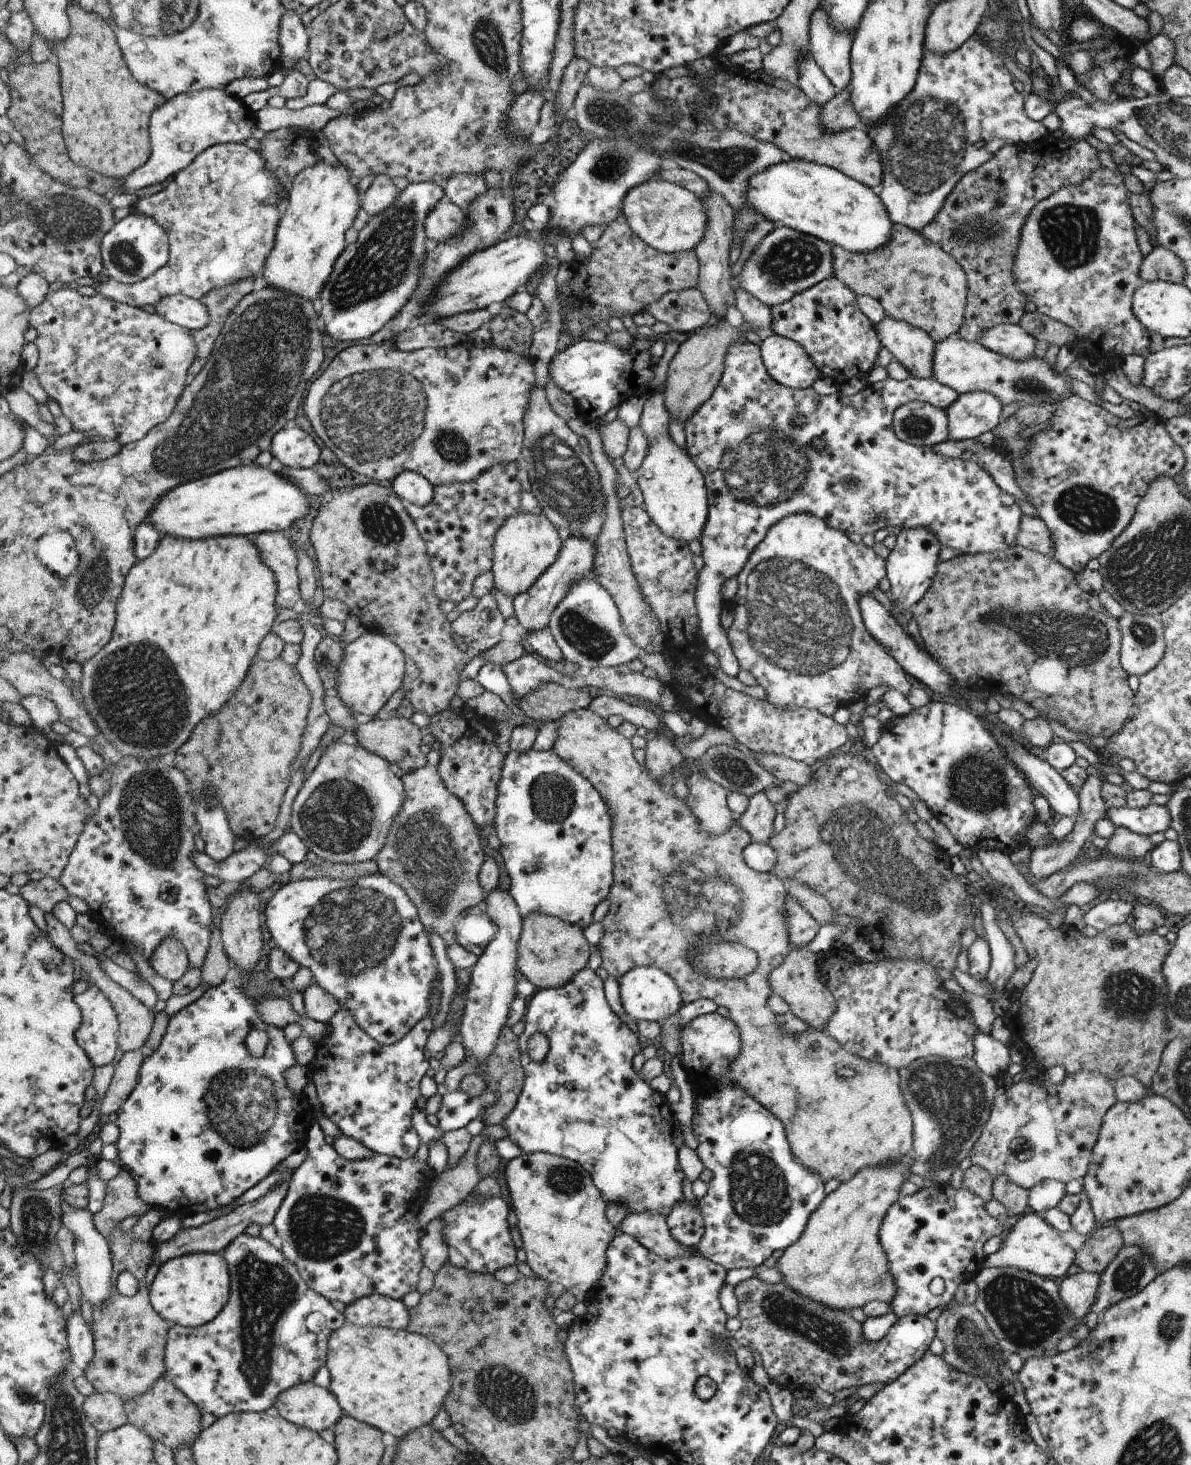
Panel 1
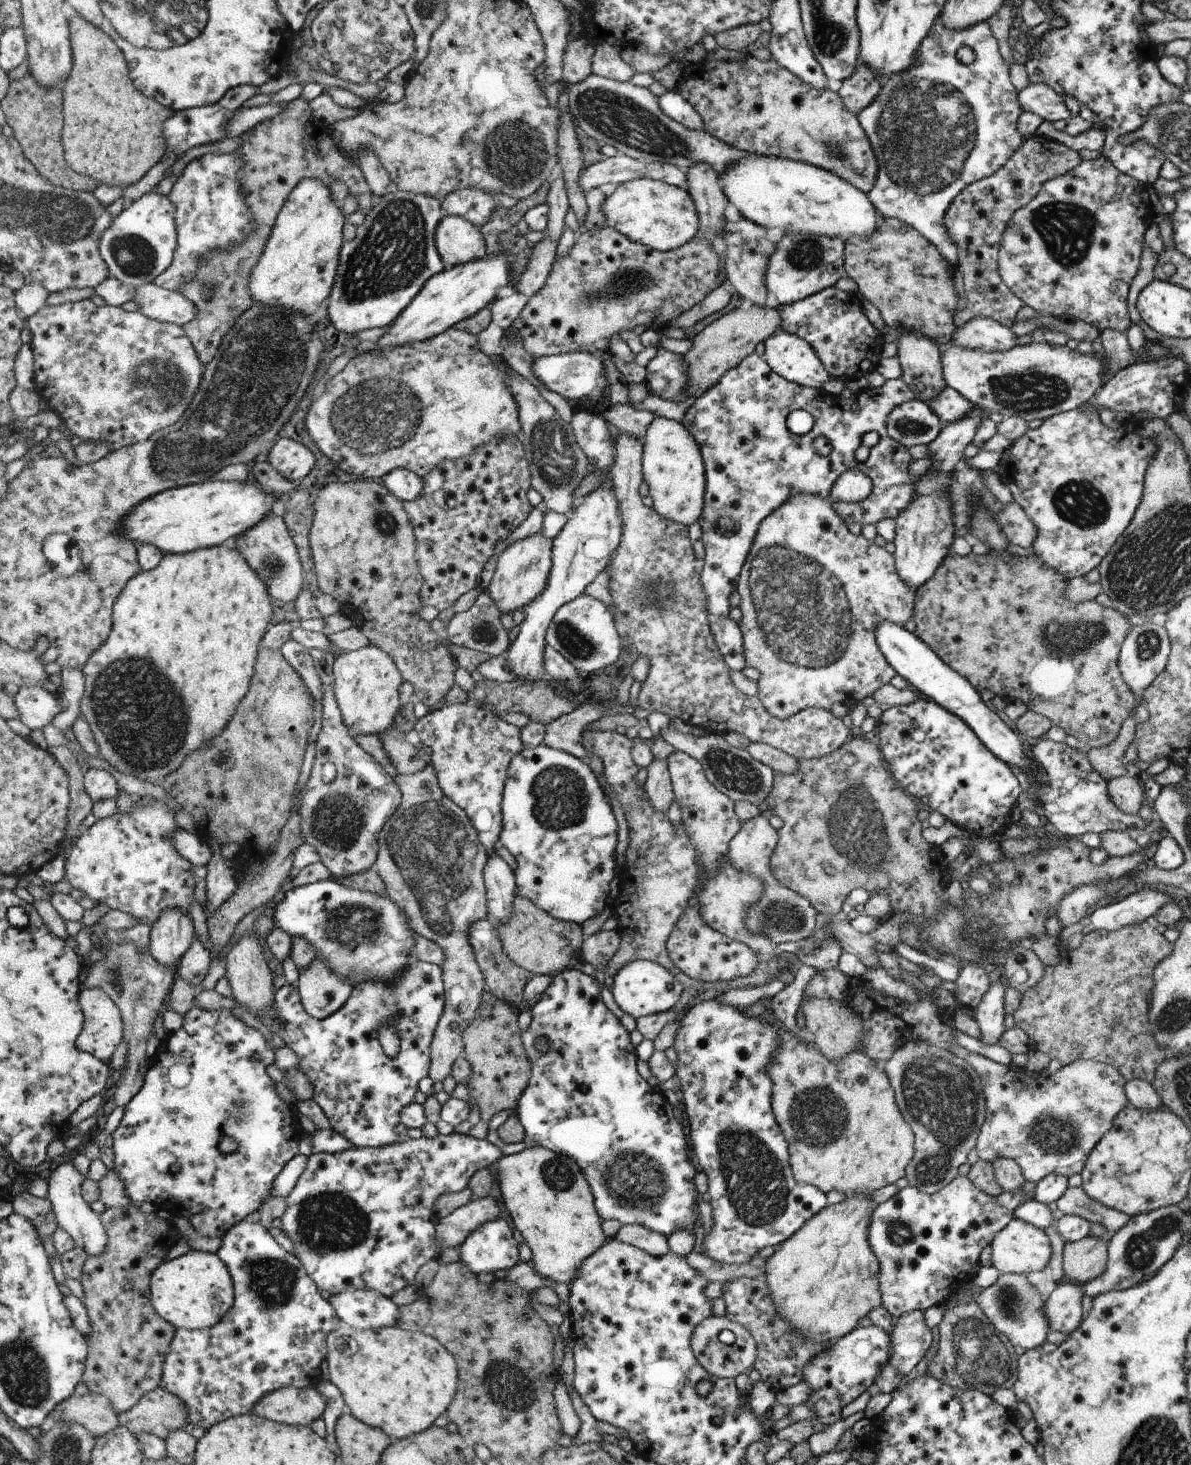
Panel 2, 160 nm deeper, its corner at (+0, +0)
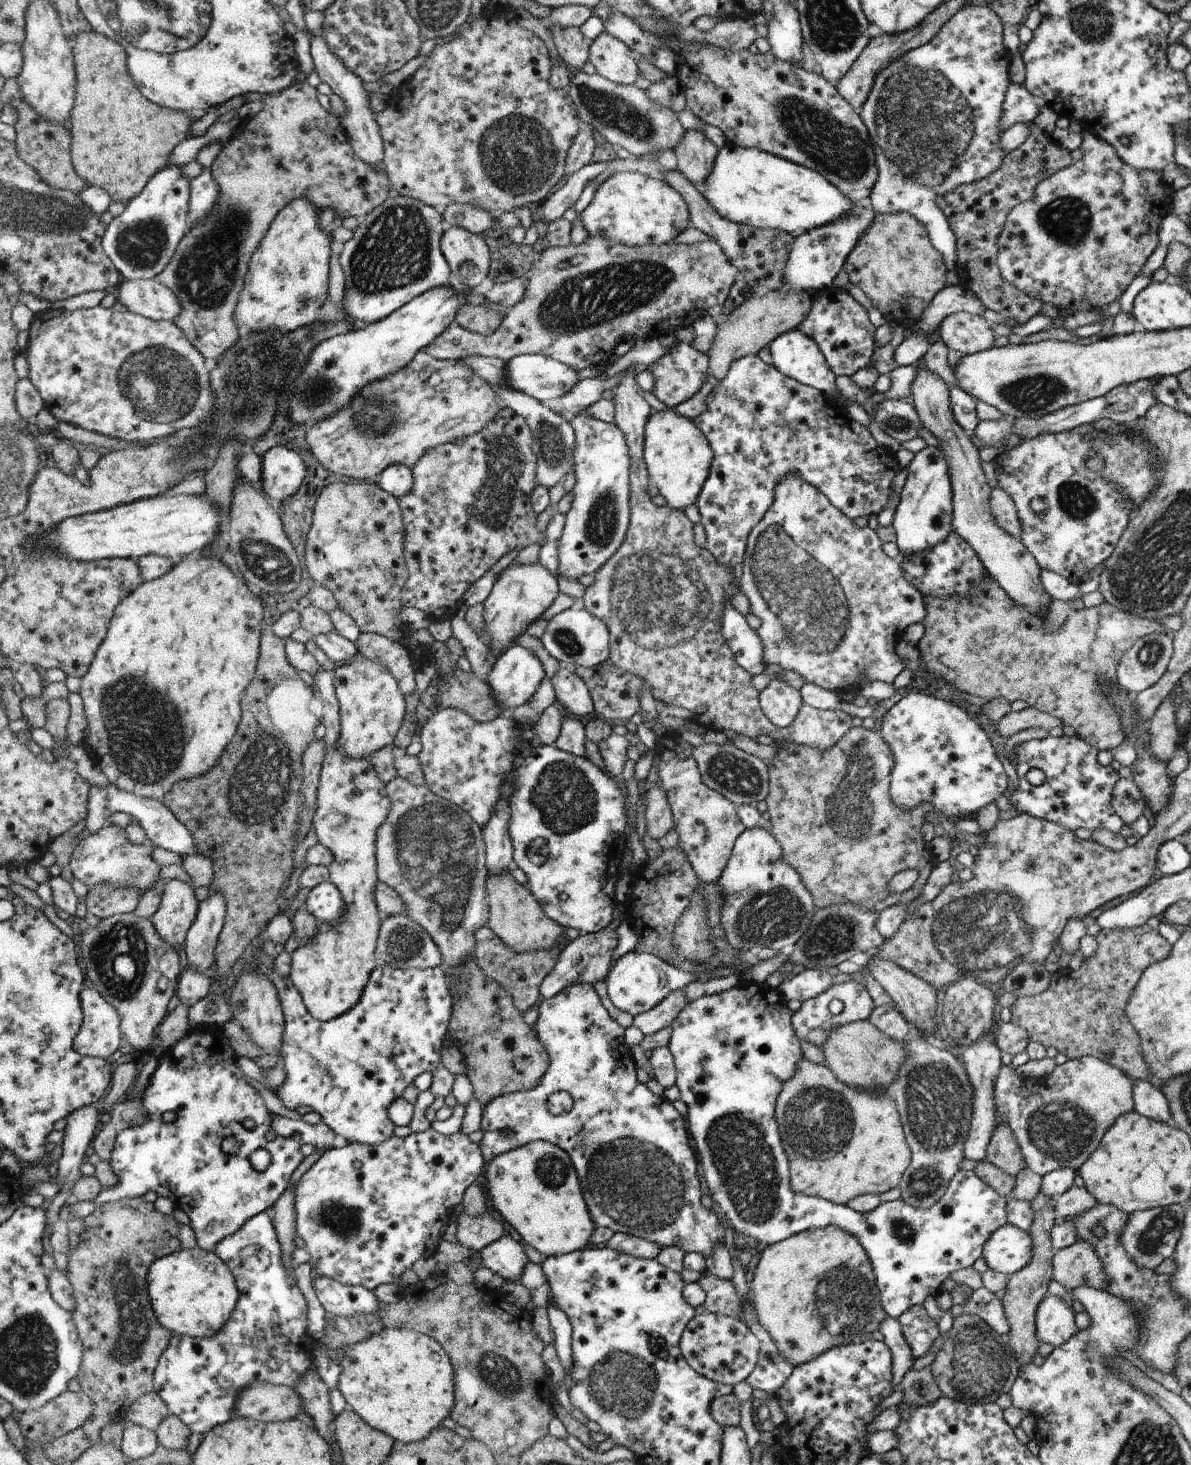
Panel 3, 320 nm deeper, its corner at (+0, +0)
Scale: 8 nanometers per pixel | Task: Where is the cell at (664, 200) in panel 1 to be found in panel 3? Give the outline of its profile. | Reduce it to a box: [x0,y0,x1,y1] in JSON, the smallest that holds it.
[579,171,690,247]

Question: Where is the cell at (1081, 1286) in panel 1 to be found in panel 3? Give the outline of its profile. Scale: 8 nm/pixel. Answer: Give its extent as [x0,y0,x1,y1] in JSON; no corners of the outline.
[1035,1293,1078,1348]

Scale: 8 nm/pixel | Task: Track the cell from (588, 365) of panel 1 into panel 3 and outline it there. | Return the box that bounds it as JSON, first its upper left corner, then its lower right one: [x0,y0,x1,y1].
[505,355,580,402]

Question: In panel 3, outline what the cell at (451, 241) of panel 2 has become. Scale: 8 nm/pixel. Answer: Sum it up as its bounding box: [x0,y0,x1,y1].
[441,226,490,291]

